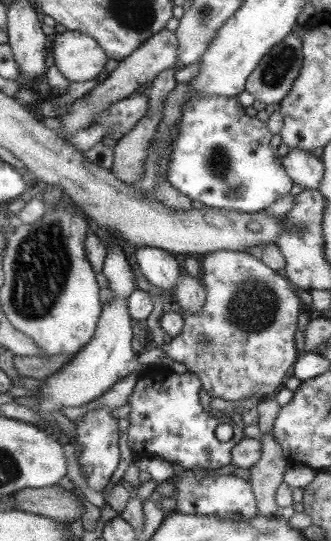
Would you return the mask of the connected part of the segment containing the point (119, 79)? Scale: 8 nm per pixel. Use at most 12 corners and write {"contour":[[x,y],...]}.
{"contour":[[174,33],[152,34],[57,118],[67,134],[177,62]]}

